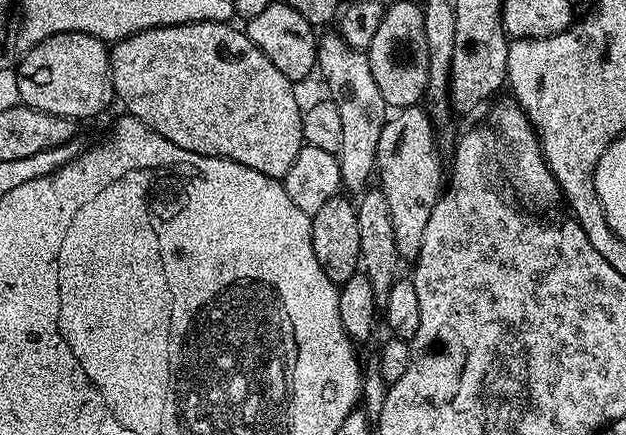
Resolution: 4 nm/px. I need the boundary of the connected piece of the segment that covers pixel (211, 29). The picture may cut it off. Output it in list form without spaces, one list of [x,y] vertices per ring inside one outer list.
[[[231,22],[227,23],[179,23],[169,27],[151,27],[145,31],[139,31],[136,35],[131,35],[125,39],[115,40],[110,47],[110,69],[112,70],[112,90],[115,98],[125,103],[127,114],[134,116],[138,121],[142,121],[154,133],[166,137],[174,145],[186,149],[190,153],[199,155],[209,155],[210,157],[222,157],[223,159],[233,159],[250,169],[258,169],[258,173],[266,173],[266,177],[283,180],[284,175],[294,165],[294,157],[305,147],[304,134],[302,133],[302,106],[296,100],[296,95],[292,92],[293,80],[287,79],[274,65],[270,65],[270,57],[261,53],[255,45],[248,40],[247,34],[236,27],[232,27]]]

